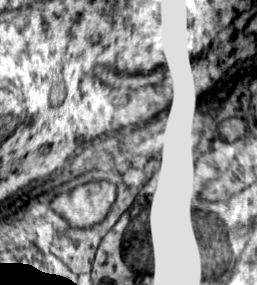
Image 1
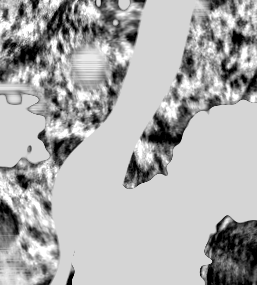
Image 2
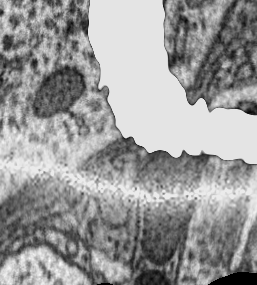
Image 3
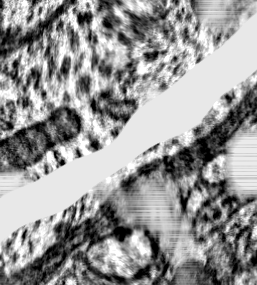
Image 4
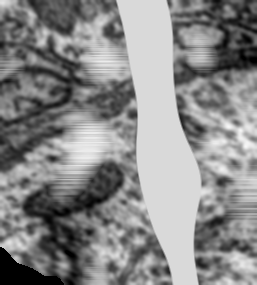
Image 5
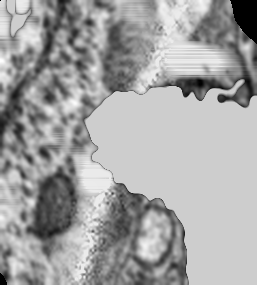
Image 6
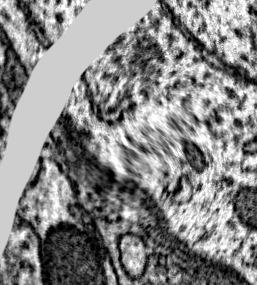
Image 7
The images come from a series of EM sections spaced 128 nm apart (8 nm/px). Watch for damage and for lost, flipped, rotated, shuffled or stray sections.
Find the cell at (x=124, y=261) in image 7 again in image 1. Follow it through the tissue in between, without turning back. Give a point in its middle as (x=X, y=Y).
(x=86, y=208)

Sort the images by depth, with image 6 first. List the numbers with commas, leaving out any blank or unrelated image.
6, 5, 4, 1, 7, 2, 3

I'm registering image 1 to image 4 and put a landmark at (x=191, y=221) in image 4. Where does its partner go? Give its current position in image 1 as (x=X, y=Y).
(x=200, y=189)

